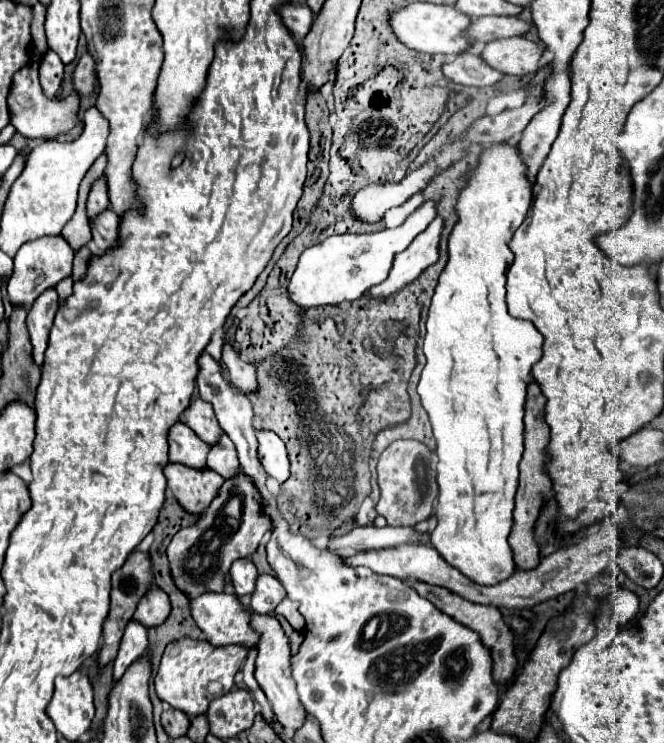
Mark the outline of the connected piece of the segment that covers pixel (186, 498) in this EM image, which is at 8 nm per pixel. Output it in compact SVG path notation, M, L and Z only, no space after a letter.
M169 462L163 470L167 478L167 486L173 496L187 512L203 512L211 500L217 496L217 490L223 484L223 478L213 470L191 470L189 466L181 466Z

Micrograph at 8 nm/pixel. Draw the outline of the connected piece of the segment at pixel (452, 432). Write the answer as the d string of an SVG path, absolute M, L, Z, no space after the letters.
M505 140L505 142L497 142L497 144L489 144L489 146L481 146L481 156L477 160L477 164L467 170L467 174L463 176L465 186L461 188L459 196L457 196L457 206L455 206L455 214L457 214L457 222L449 234L449 244L447 244L447 252L449 252L449 260L447 266L443 268L443 272L439 274L437 286L435 286L435 294L429 306L429 318L427 318L427 334L425 334L425 342L423 342L423 352L427 356L427 364L421 372L421 380L417 386L417 392L421 396L423 408L429 414L431 426L433 426L433 434L437 440L437 484L439 484L439 504L437 504L437 526L431 532L431 544L433 548L437 548L437 552L457 570L461 570L467 578L471 578L473 582L481 584L481 586L493 586L497 582L507 580L513 572L515 572L515 562L513 562L513 550L507 542L509 534L511 534L511 526L513 526L513 498L515 498L515 490L519 484L519 460L523 454L523 408L525 408L525 394L527 394L527 382L525 378L531 376L531 368L535 362L539 362L541 358L541 344L543 344L543 336L539 334L539 330L533 326L533 322L529 320L517 320L513 316L509 316L507 312L507 302L505 302L505 280L507 280L507 268L513 262L513 252L507 248L507 240L513 236L513 232L517 230L517 226L521 226L521 222L527 216L527 210L533 202L533 184L527 178L527 166L523 162L523 154L519 150L519 142L517 140Z

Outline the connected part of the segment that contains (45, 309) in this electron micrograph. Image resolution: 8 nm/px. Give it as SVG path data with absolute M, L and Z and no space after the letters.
M55 288L45 290L45 294L41 294L41 298L37 298L37 302L33 302L33 306L27 314L27 330L31 336L31 344L33 344L33 360L39 366L43 362L43 352L47 348L47 338L49 338L49 330L53 326L57 306L59 306L57 290Z

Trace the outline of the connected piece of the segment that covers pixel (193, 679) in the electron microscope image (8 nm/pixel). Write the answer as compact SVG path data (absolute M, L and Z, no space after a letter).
M183 638L165 648L159 672L155 676L155 692L163 702L183 710L187 716L205 714L211 700L227 694L233 688L233 678L241 670L245 658L247 648L241 644L213 646L207 640Z

